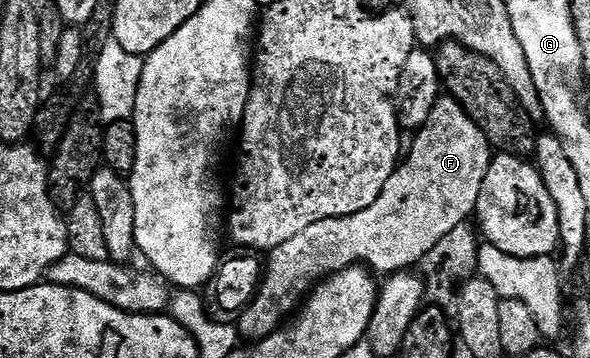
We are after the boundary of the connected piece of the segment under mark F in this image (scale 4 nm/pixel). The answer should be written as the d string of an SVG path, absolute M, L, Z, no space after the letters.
M441 97L435 109L431 109L431 117L416 135L413 148L410 151L408 148L407 154L391 173L387 185L383 185L383 193L375 197L375 205L359 213L315 221L315 225L307 225L299 237L291 237L291 241L283 241L283 245L268 252L263 263L261 288L257 290L252 303L237 317L235 326L242 340L260 341L276 333L327 275L358 265L364 265L374 272L382 271L385 277L416 268L427 253L431 253L431 249L435 249L435 245L439 245L439 241L443 241L443 237L455 229L455 225L466 222L476 212L479 193L491 162L491 148L479 125L471 121L468 113L452 97Z

